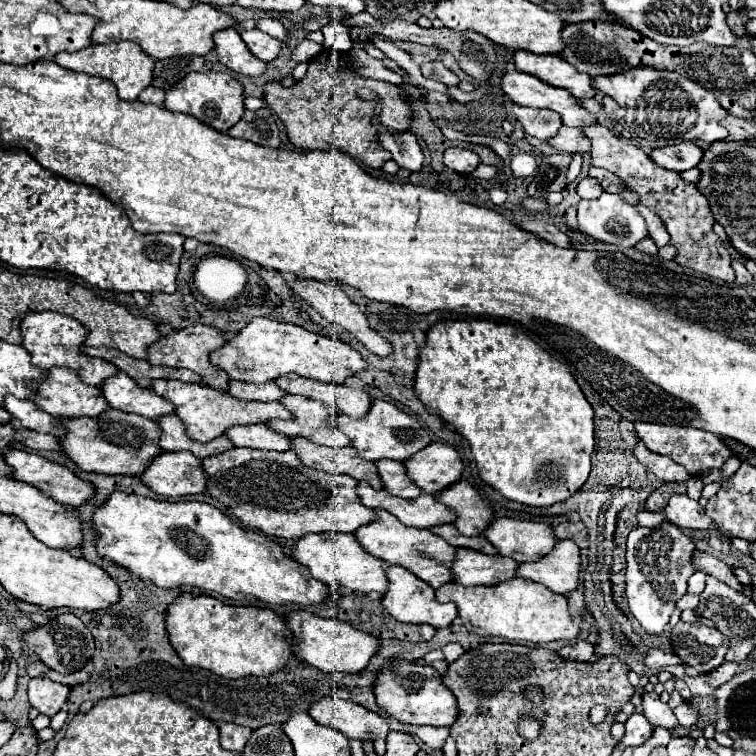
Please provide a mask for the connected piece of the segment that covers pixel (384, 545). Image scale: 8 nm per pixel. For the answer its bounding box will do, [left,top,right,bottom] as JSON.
[355,510,455,588]

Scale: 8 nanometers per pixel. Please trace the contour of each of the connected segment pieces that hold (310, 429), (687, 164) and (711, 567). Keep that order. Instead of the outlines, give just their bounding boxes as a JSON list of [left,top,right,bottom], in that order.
[[267,394,351,448],[651,142,703,172],[693,552,743,592]]

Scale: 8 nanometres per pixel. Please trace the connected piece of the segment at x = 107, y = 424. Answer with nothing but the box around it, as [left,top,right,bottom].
[61,408,163,476]

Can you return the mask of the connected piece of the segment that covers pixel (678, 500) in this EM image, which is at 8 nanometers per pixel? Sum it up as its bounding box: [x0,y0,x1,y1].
[661,494,713,530]

